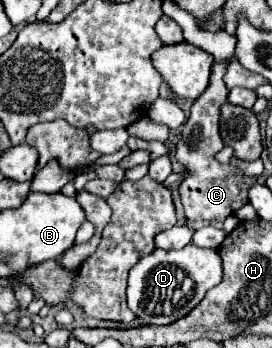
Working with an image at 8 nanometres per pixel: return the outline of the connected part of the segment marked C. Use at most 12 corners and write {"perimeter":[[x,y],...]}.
{"perimeter":[[214,61],[176,159],[186,219],[224,221],[256,181],[214,155],[228,61]]}

